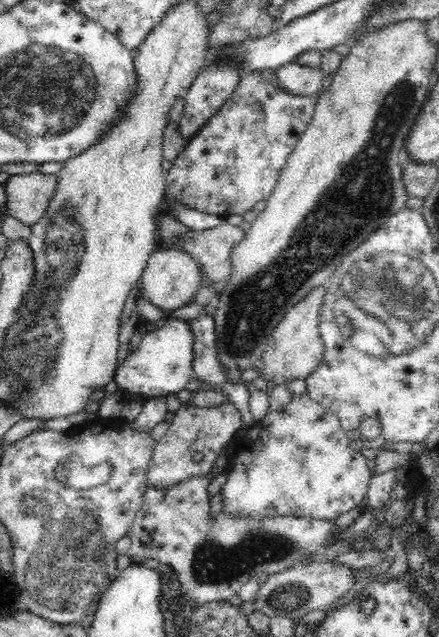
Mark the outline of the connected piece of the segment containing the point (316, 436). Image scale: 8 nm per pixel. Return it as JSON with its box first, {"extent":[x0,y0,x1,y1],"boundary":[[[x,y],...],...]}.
{"extent":[220,393,372,521],"boundary":[[[306,393],[302,395],[294,394],[292,401],[290,401],[289,405],[286,405],[285,409],[269,412],[262,420],[254,421],[244,441],[233,441],[232,446],[229,447],[229,454],[227,455],[228,466],[226,469],[228,471],[228,481],[222,485],[222,491],[220,491],[225,498],[222,515],[233,517],[233,519],[248,519],[248,517],[252,517],[260,520],[266,519],[266,517],[312,517],[313,519],[334,521],[351,509],[364,507],[372,473],[366,464],[368,459],[360,452],[356,453],[354,449],[350,449],[350,443],[351,440],[341,427],[341,421],[332,411],[313,401]]]}

